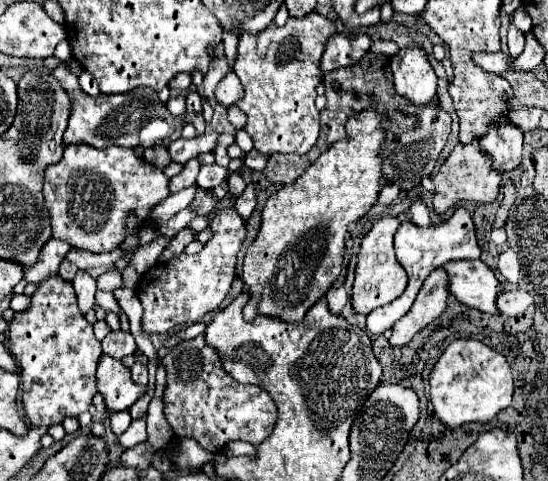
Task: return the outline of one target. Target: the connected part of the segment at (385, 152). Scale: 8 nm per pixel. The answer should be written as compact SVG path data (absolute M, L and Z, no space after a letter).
M367 53L367 59L363 59L363 63L357 63L355 67L343 67L339 71L331 71L331 75L325 75L323 85L325 85L327 107L325 111L321 111L321 133L315 147L307 155L285 155L285 153L271 155L267 167L263 169L265 179L273 185L295 183L297 177L303 173L303 159L317 159L319 151L327 151L335 141L341 141L345 137L347 119L353 117L357 111L371 107L371 99L375 103L373 109L383 115L381 123L381 129L385 131L385 141L381 147L383 179L399 185L401 191L411 191L421 183L423 177L431 175L435 161L449 137L451 117L437 105L437 101L431 101L431 105L427 107L415 107L413 103L407 103L401 95L397 95L391 83L391 69L387 67L387 61L389 59L383 55Z

